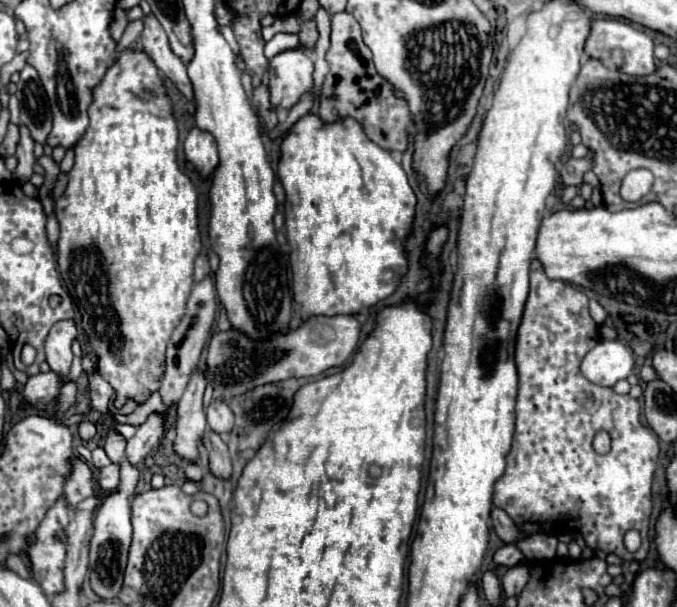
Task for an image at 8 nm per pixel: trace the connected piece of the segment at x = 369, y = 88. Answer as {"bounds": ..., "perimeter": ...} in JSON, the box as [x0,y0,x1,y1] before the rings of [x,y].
{"bounds":[318,11,414,153],"perimeter":[[[348,11],[332,15],[332,35],[326,61],[330,71],[320,89],[318,117],[324,123],[334,123],[338,117],[352,117],[362,125],[370,141],[386,151],[404,153],[408,149],[408,129],[414,125],[408,101],[396,97],[394,87],[384,77],[380,77],[372,63],[372,53],[364,45],[360,23]]]}

